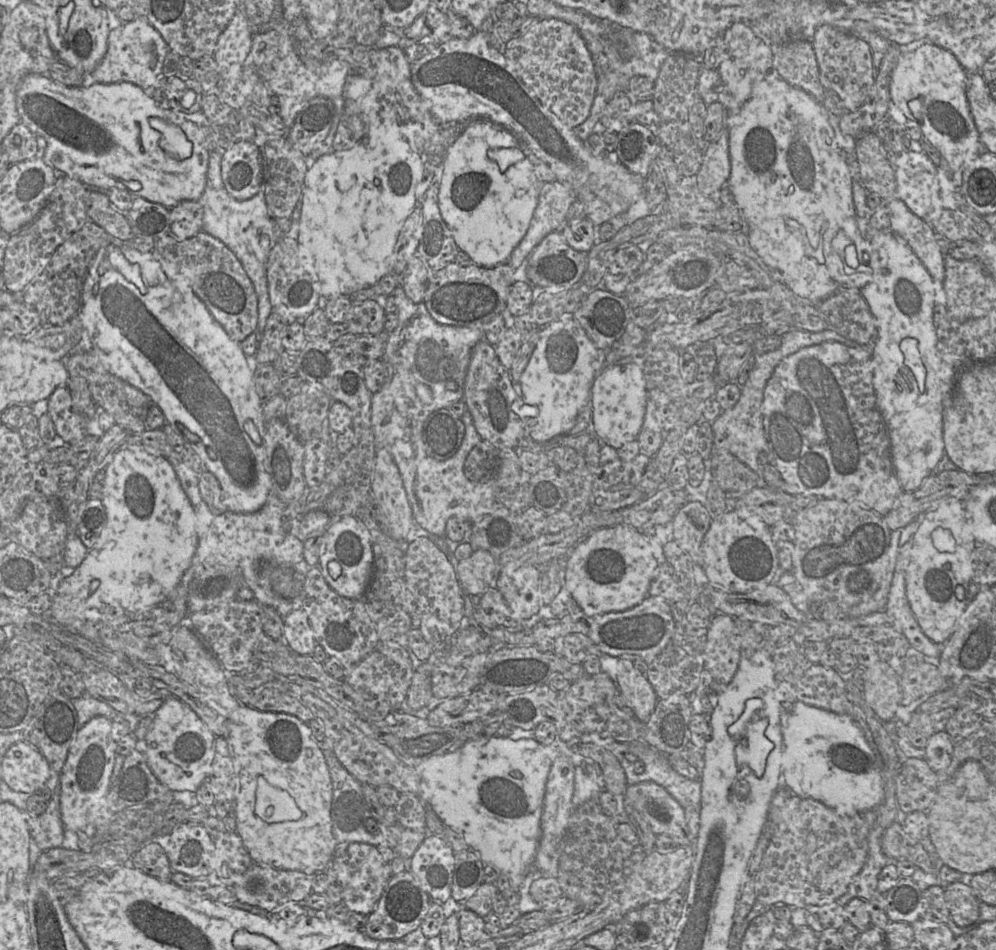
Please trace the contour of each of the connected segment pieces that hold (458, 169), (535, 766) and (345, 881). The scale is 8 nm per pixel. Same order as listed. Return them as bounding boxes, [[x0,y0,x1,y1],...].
[[438,120,542,267],[413,735,585,893],[330,842,393,916]]

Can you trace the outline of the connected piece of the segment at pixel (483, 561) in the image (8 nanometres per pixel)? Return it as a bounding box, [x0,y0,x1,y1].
[457,549,498,595]

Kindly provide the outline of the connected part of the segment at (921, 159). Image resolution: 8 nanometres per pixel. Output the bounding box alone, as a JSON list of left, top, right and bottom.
[887,150,945,223]

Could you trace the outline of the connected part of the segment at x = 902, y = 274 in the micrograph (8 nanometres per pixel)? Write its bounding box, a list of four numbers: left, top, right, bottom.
[860,227,952,492]

